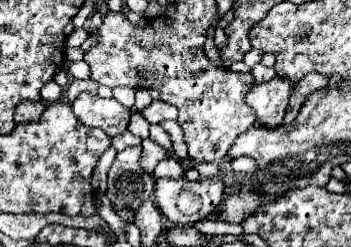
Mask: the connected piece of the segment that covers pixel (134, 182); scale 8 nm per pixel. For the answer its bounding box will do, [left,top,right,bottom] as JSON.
[106,146,154,212]

